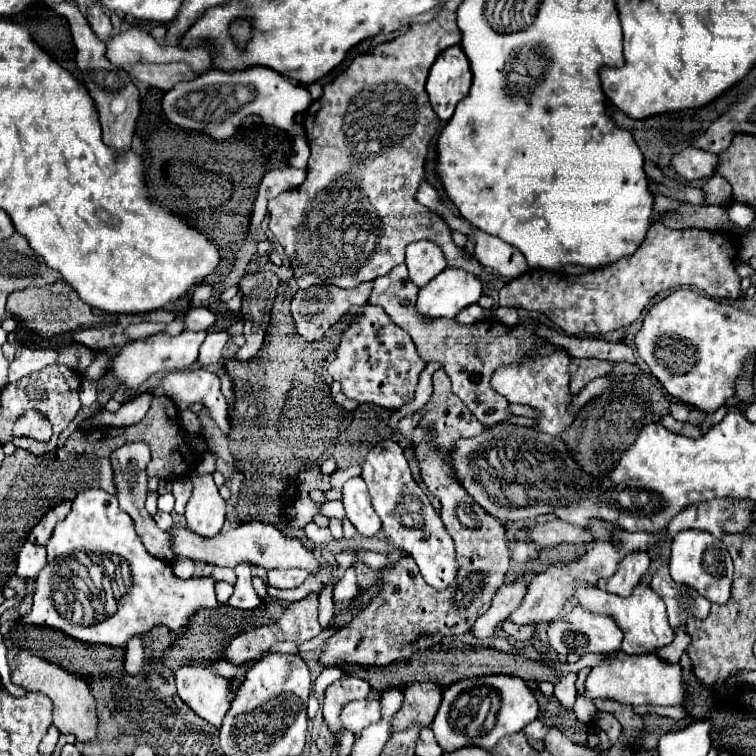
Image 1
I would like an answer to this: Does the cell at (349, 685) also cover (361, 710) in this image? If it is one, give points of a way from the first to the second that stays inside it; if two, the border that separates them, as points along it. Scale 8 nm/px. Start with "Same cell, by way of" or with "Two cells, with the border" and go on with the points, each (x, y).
Two cells, with the border (346, 732), (346, 728), (344, 728), (343, 722), (340, 718), (341, 711), (345, 708), (345, 705), (348, 705), (353, 701), (366, 699), (369, 696)

